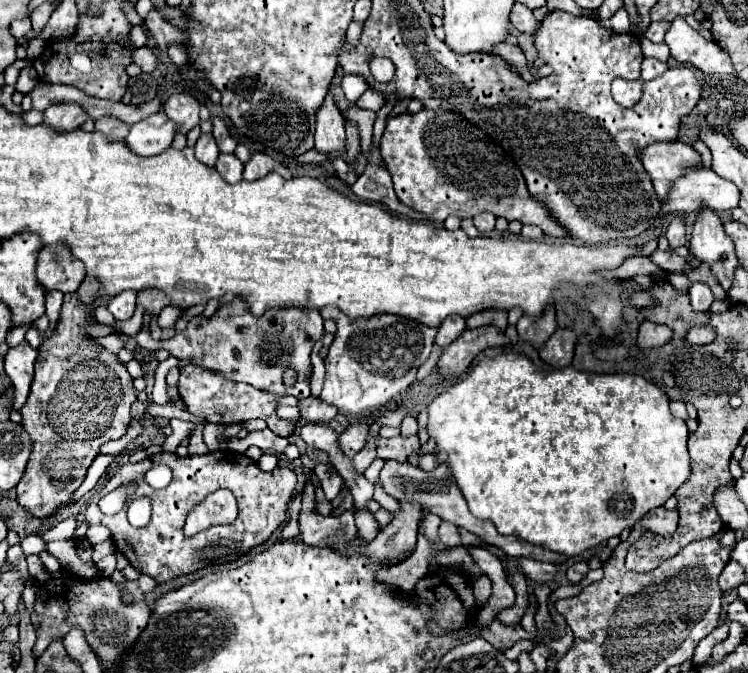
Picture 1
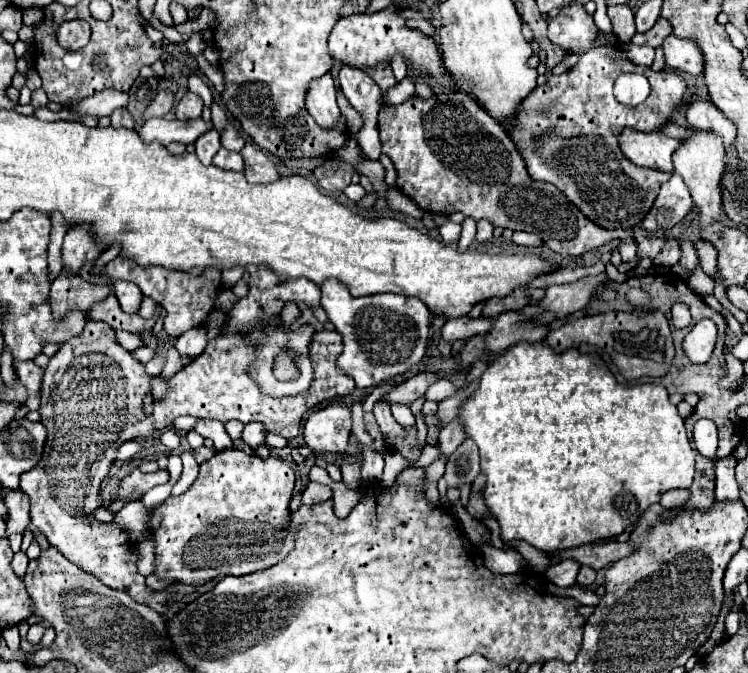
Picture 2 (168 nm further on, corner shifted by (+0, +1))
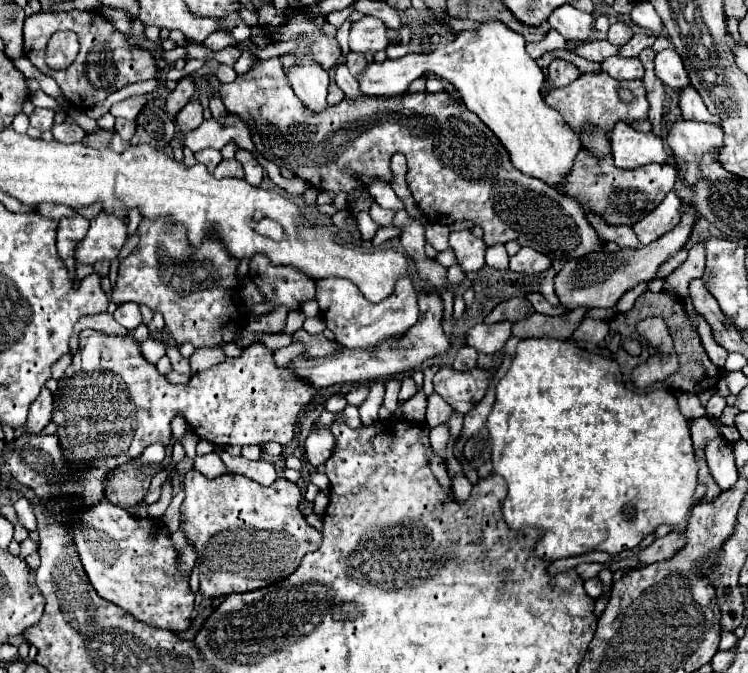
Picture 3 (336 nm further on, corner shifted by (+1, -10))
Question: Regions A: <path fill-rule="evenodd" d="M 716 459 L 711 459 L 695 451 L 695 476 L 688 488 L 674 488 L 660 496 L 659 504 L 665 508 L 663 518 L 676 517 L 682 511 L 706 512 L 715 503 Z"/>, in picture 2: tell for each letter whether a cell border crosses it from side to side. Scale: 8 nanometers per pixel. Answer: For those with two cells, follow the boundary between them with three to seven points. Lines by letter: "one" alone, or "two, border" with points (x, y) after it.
A: two, border (689, 489), (689, 495), (682, 505), (665, 510)

